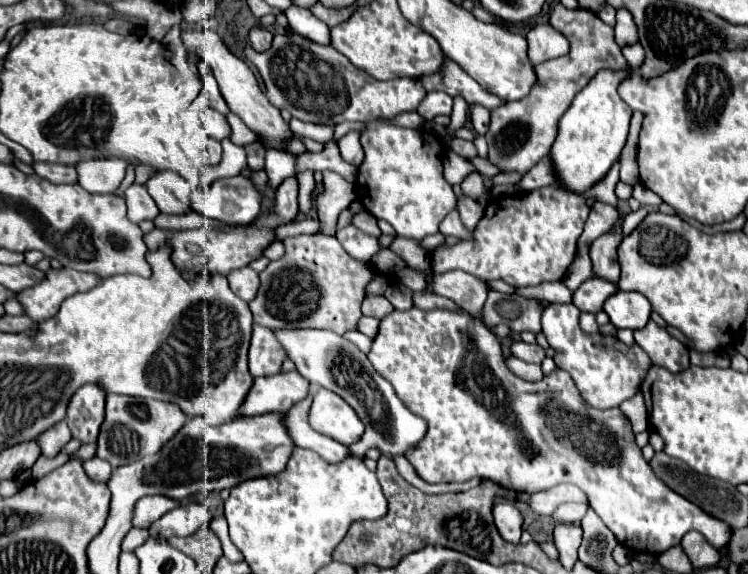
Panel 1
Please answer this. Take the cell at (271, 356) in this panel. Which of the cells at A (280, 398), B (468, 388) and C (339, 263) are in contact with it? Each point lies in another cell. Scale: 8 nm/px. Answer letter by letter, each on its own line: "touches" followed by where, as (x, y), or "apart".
A: touches (267, 375)
B: apart
C: touches (270, 328)

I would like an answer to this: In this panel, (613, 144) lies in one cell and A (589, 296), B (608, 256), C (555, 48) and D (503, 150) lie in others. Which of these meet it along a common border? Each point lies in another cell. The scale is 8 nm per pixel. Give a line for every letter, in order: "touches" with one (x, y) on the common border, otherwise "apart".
A: apart
B: apart
C: apart
D: touches (575, 97)

